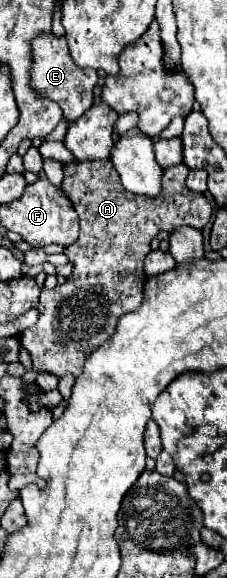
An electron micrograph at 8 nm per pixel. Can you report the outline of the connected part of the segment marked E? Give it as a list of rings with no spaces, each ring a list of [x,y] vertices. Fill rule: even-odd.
[[[42,35],[42,37],[36,37],[34,39],[34,45],[32,45],[32,53],[34,53],[34,69],[32,69],[32,83],[34,83],[34,89],[56,101],[62,111],[64,111],[64,119],[68,123],[76,121],[82,117],[82,113],[86,109],[92,107],[94,103],[94,85],[98,81],[98,75],[94,69],[82,69],[78,65],[74,65],[70,53],[68,53],[68,45],[66,45],[66,39],[58,39],[54,35]]]

